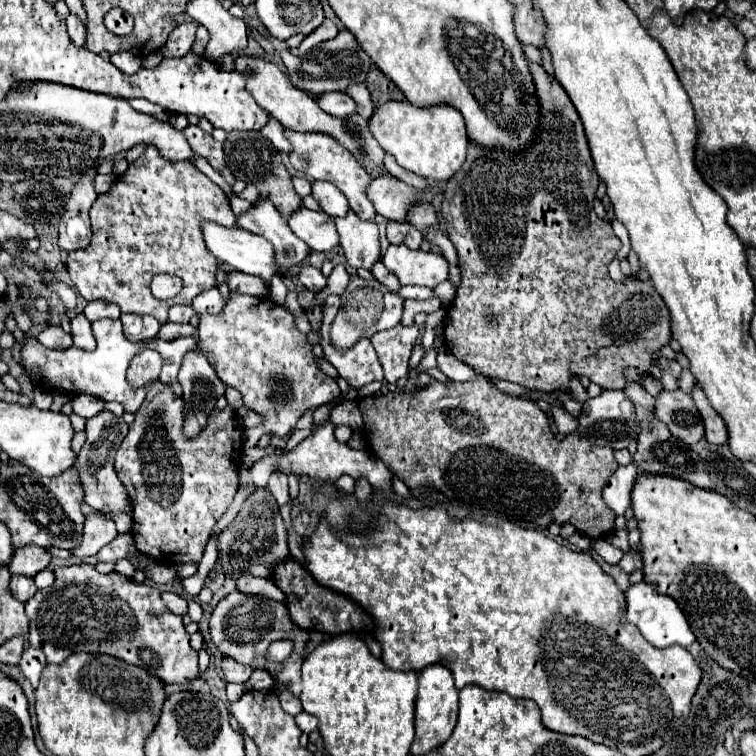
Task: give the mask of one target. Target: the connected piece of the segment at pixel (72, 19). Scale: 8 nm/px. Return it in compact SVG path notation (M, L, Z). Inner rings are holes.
M70 13L66 25L68 25L68 35L70 35L72 43L74 43L76 47L84 47L84 37L86 37L86 27L84 27L84 23L82 23L76 15Z

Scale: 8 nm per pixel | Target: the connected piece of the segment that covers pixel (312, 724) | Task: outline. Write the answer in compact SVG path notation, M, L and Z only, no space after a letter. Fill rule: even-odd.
M304 711L296 717L296 723L300 725L300 729L302 729L306 735L310 735L312 731L316 731L316 729L318 729L318 721L316 721L312 715L304 713Z

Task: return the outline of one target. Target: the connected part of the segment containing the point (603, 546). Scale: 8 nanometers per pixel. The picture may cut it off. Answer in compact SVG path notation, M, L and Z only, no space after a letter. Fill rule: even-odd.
M604 539L596 541L594 551L596 551L596 553L598 553L606 563L610 563L610 565L616 565L616 563L622 559L622 555L624 555L624 551L622 551L622 549L612 547L612 545L610 545L608 541L604 541Z

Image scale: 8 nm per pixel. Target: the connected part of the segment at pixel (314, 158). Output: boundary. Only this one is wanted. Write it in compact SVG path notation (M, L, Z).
M284 129L284 135L288 137L288 141L292 143L292 151L290 151L290 163L296 171L308 175L308 179L324 179L334 183L336 187L342 189L342 193L346 195L350 209L356 211L358 217L362 219L374 219L376 211L372 201L368 201L368 185L372 183L372 175L356 161L356 157L352 157L352 153L348 153L346 147L342 147L334 137L328 137L324 133L296 133L292 129Z

